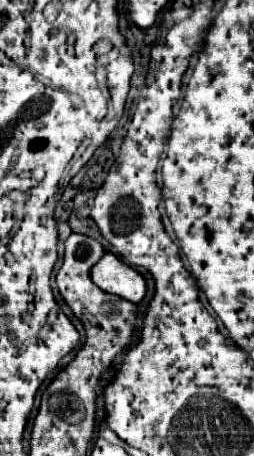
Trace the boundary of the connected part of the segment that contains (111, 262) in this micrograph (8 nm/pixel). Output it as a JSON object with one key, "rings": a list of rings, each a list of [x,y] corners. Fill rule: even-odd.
{"rings":[[[106,253],[90,271],[90,279],[106,293],[118,295],[126,301],[140,303],[146,295],[146,281],[144,277],[132,269],[130,265],[122,263],[120,257],[114,253]]]}

